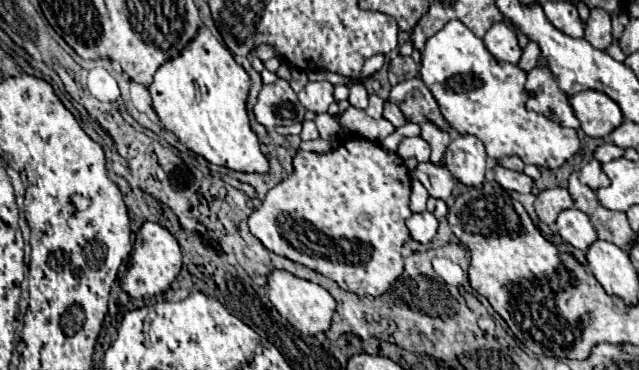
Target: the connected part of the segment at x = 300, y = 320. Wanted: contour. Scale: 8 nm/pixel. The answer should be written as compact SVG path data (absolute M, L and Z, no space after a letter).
M272 269L268 273L268 295L270 295L272 305L278 309L278 313L284 319L288 319L304 335L324 333L332 323L332 315L336 311L336 301L332 299L332 295L326 289L322 289L320 285L316 285L312 281L300 279L282 269Z

